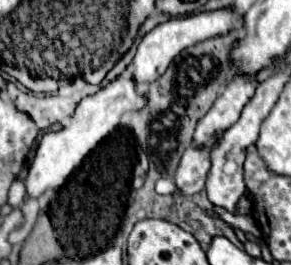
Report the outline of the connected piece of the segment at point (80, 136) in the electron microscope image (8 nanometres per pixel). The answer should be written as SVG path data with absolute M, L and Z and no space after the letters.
M129 75L117 77L115 81L111 81L109 85L105 85L103 89L99 89L95 95L85 97L75 113L73 119L67 127L63 127L61 131L47 131L37 147L35 159L29 167L29 175L25 179L27 185L27 197L41 197L47 189L60 189L75 171L75 167L85 159L85 155L103 139L107 137L113 129L119 127L119 119L123 113L127 111L135 111L141 109L147 103L147 99L137 91L133 79Z

